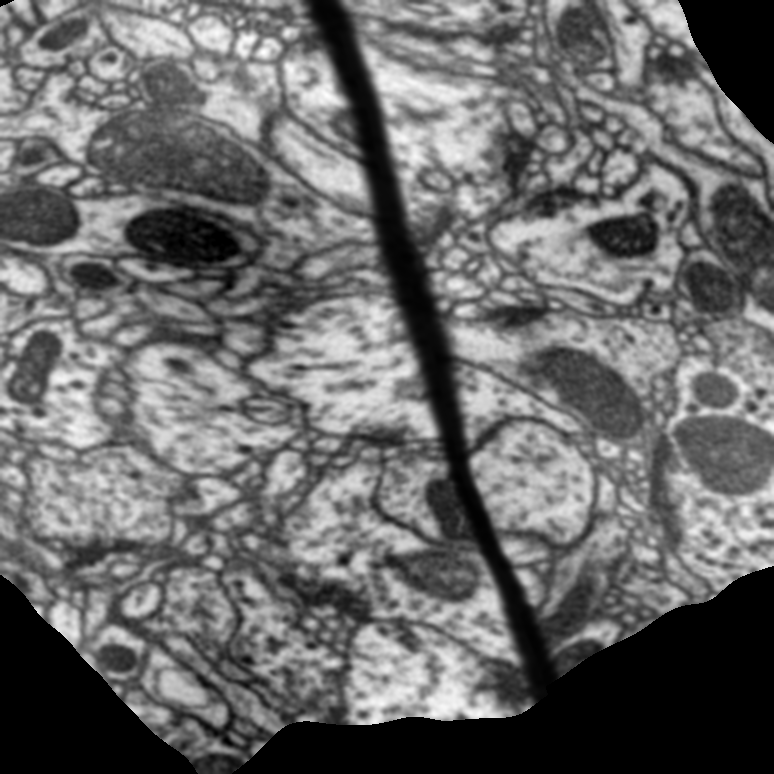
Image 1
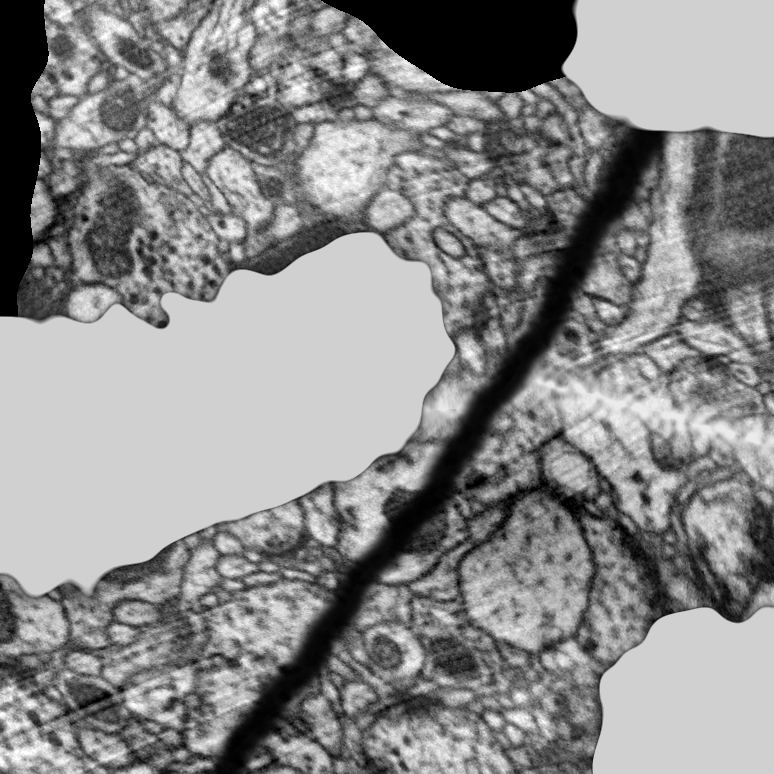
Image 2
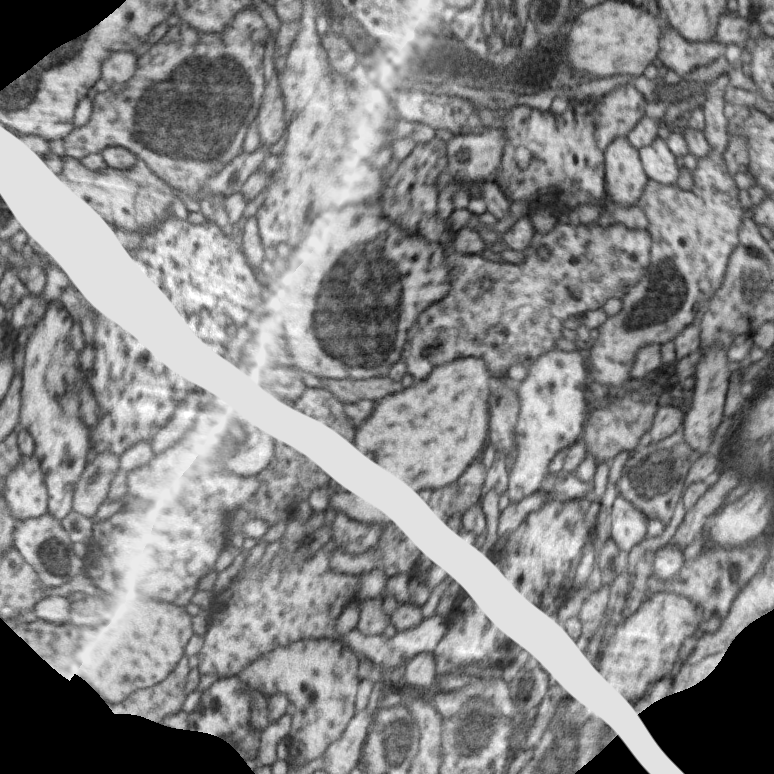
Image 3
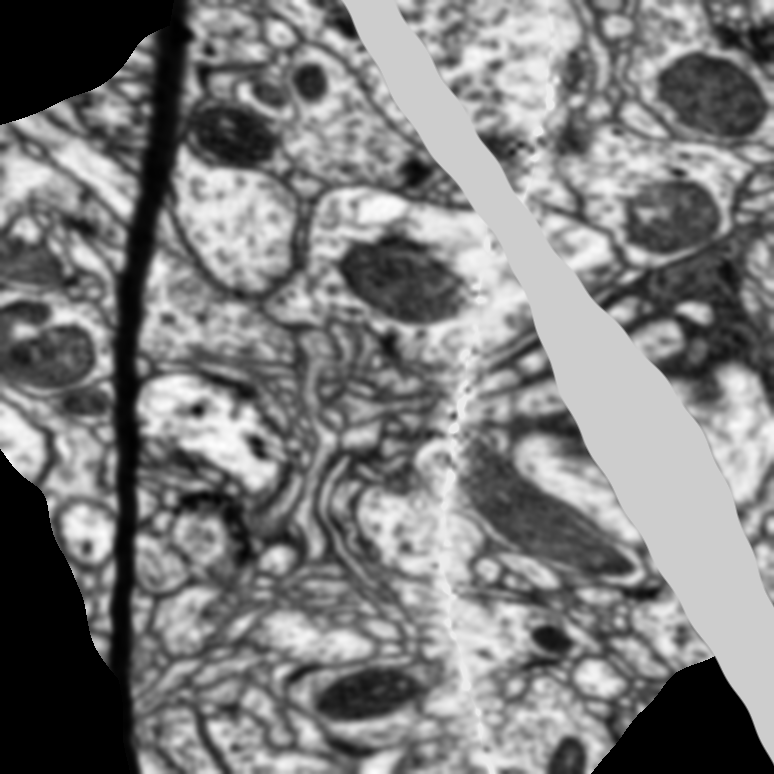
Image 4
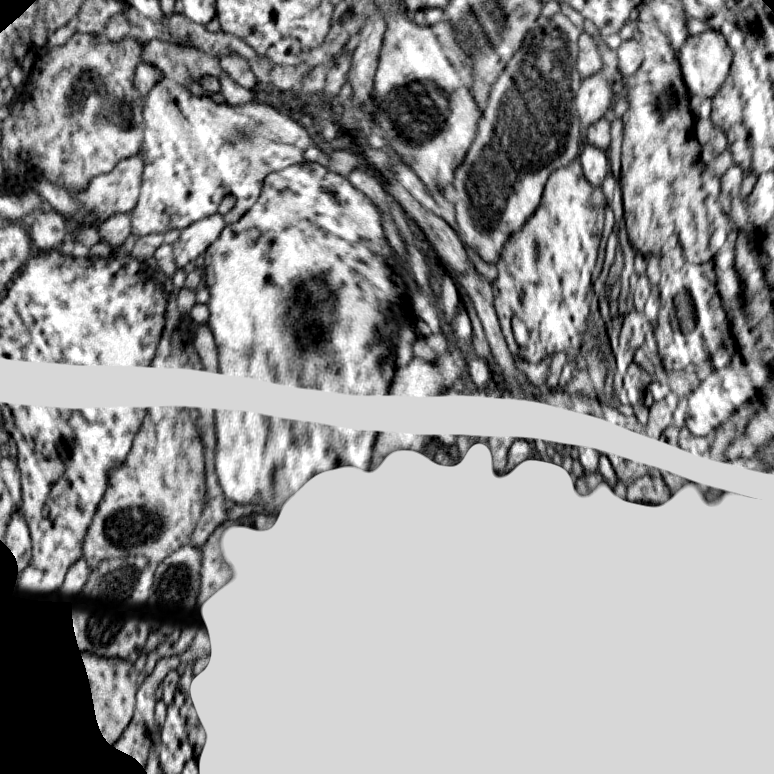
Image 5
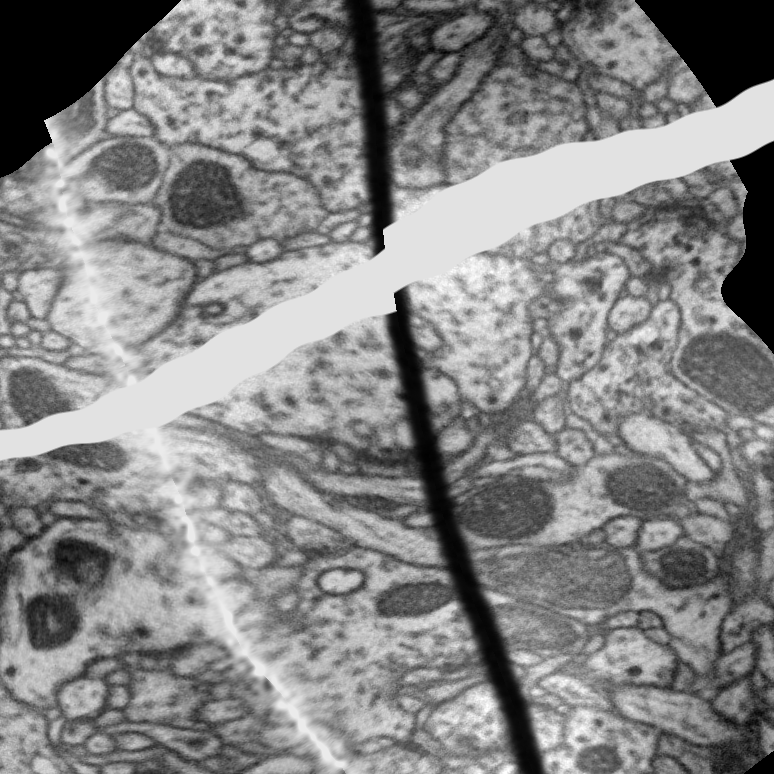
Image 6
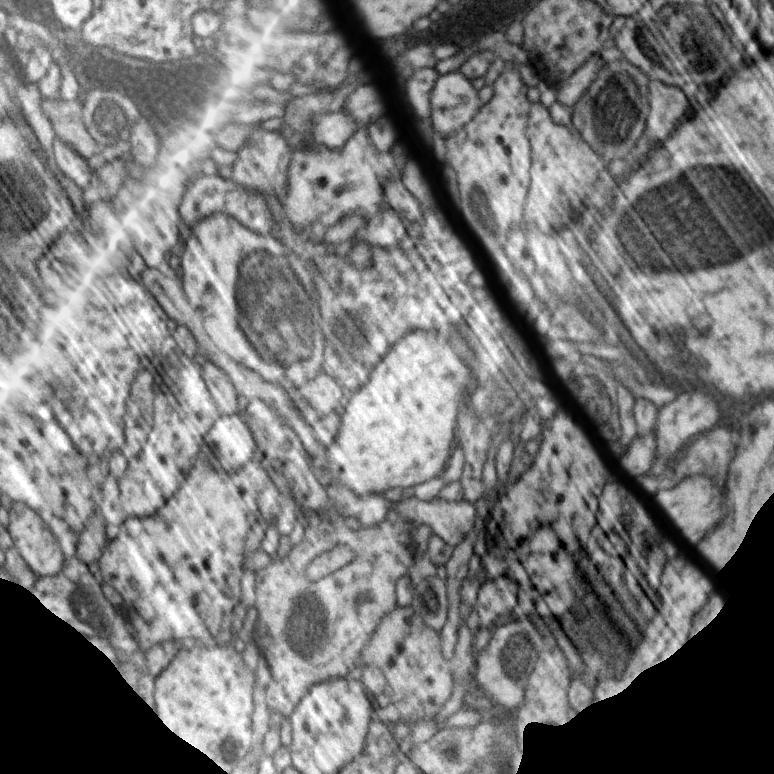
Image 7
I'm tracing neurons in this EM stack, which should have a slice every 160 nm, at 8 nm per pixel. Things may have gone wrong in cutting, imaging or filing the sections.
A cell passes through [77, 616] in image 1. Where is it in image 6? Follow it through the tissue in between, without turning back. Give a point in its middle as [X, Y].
[533, 19]

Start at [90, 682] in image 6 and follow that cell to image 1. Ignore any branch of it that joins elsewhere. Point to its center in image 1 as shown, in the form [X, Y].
[618, 168]

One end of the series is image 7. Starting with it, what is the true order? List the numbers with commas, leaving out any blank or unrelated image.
7, 3, 2, 4, 5, 6, 1

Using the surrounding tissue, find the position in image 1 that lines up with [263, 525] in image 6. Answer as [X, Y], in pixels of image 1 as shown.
[438, 279]

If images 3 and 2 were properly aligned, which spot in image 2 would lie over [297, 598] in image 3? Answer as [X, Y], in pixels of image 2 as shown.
[578, 719]

